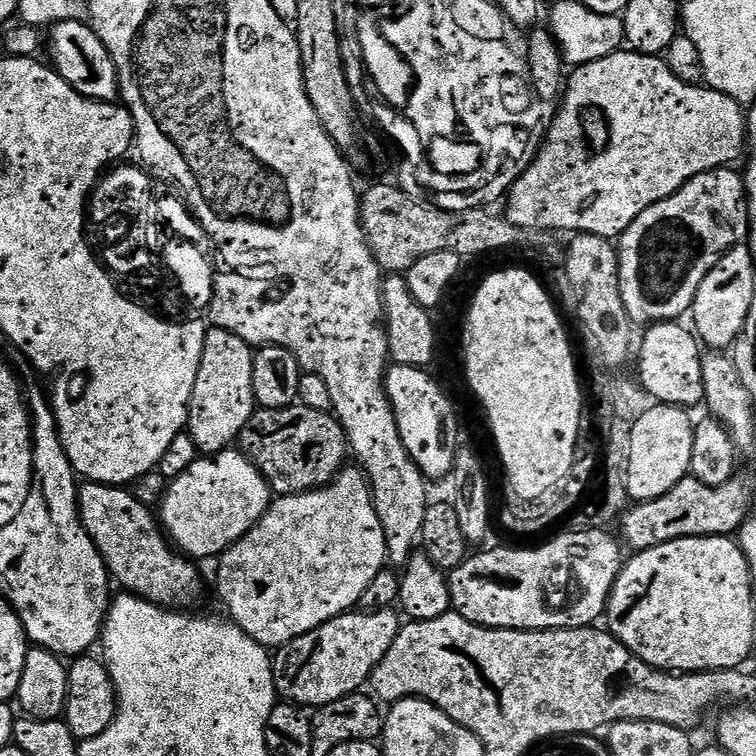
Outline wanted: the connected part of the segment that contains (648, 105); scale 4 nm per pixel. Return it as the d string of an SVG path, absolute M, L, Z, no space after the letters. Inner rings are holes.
M621 50L615 52L614 54L610 54L606 58L598 58L589 64L581 64L579 66L573 67L571 72L572 77L570 77L569 80L567 77L566 83L563 85L562 96L564 92L564 101L561 102L560 109L557 110L556 117L553 118L552 125L550 125L548 128L548 137L543 137L542 143L539 145L539 152L533 158L532 165L530 165L530 167L526 169L525 172L522 173L516 181L513 182L510 191L507 193L506 201L508 200L508 212L506 211L506 219L508 219L509 222L511 222L511 224L514 226L529 228L530 230L536 231L551 232L553 234L560 234L560 232L568 232L567 234L579 234L585 232L586 234L594 234L595 236L618 238L630 226L630 222L634 222L634 218L638 218L638 214L642 214L642 210L646 210L650 206L654 206L654 202L662 202L666 198L670 198L672 195L674 195L674 193L676 193L677 190L679 190L679 188L686 186L686 182L690 182L698 174L706 174L715 168L726 168L735 165L737 163L735 160L739 158L740 152L742 156L742 153L745 151L746 112L742 105L740 105L740 103L738 103L738 101L736 101L734 98L730 98L726 94L722 94L713 88L701 86L700 84L687 84L686 82L682 82L678 77L675 76L675 74L673 74L668 63L666 63L665 60L662 59L659 55L644 56L640 52Z

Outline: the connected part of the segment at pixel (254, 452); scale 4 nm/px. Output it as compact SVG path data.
M299 402L278 410L257 407L240 432L238 448L264 475L264 481L277 497L325 488L345 467L344 459L350 456L348 435L335 415L310 410L310 406Z

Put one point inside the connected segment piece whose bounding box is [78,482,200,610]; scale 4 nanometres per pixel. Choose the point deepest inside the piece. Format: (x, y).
(134, 546)

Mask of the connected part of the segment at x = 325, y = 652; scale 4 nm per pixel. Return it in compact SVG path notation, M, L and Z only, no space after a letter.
M383 608L377 612L363 610L349 610L341 616L330 618L322 626L294 638L288 644L281 644L275 649L272 656L272 669L274 670L274 686L276 695L281 701L308 710L315 710L326 706L330 702L338 702L338 698L346 698L359 693L360 688L372 679L372 671L386 658L386 650L394 646L394 638L398 638L402 627L402 616L399 611L392 608Z

